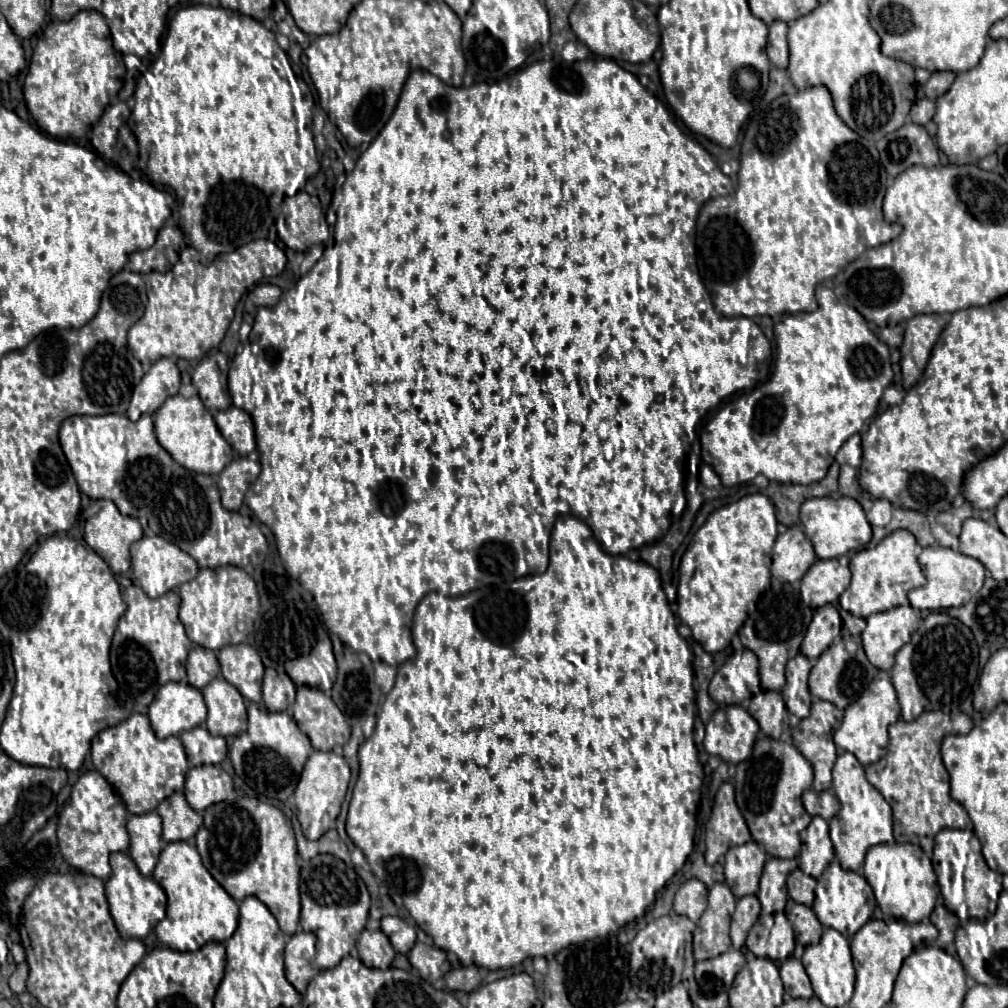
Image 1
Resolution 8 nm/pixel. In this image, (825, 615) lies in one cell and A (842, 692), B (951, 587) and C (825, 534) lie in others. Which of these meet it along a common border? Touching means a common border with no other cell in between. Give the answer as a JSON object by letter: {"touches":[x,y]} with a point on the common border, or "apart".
{"A":{"touches":[829,646]},"B":"apart","C":"apart"}

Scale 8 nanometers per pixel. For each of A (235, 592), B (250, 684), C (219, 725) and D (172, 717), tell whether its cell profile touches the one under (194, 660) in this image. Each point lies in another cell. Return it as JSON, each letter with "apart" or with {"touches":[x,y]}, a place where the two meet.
{"A":{"touches":[205,647]},"B":{"touches":[218,662]},"C":{"touches":[211,680]},"D":{"touches":[194,686]}}

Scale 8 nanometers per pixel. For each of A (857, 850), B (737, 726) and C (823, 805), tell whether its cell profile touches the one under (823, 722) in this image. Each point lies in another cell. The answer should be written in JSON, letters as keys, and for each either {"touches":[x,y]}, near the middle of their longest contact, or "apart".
{"A":{"touches":[832,767]},"B":"apart","C":{"touches":[820,791]}}

